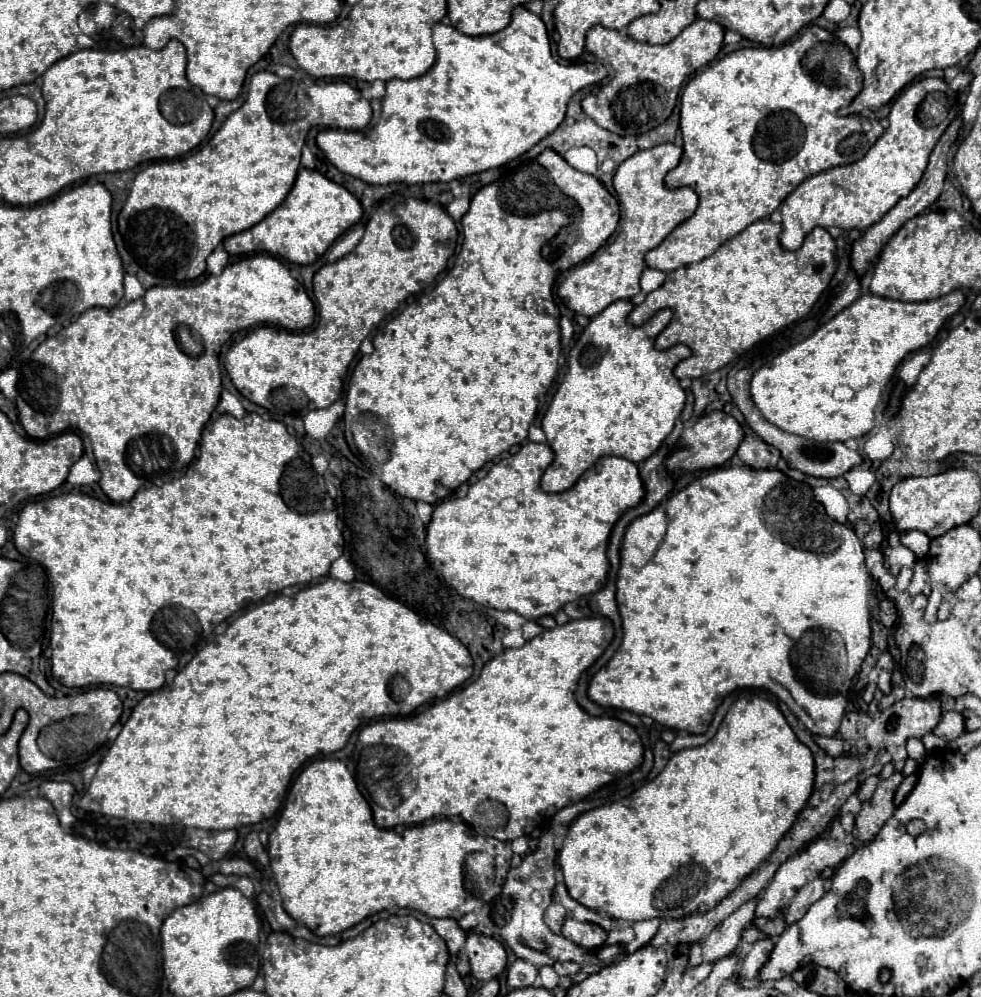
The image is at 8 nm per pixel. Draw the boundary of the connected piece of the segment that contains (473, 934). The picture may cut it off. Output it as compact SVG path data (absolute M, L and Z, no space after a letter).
M467 931L463 943L465 955L471 963L471 973L479 981L498 977L507 968L507 951L501 941L477 931Z

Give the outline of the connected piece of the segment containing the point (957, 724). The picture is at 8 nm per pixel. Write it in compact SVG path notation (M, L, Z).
M949 711L943 713L939 725L933 729L933 733L945 741L953 741L963 733L963 719L957 711Z

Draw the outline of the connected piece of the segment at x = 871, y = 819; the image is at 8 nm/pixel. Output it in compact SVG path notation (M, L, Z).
M895 771L887 779L881 779L873 797L861 805L856 815L856 837L862 842L867 842L875 837L881 825L893 815L893 791L905 779L903 771Z

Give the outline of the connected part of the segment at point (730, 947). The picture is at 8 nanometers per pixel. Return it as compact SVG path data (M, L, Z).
M757 897L745 901L737 911L727 915L723 919L723 923L719 923L707 935L705 945L703 945L705 961L713 963L719 957L725 957L725 955L729 955L729 953L733 953L737 949L737 945L739 945L739 931L753 921L755 909L757 909Z

